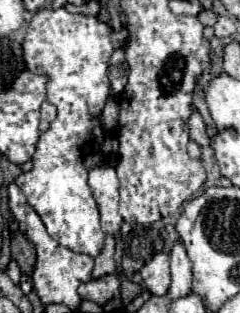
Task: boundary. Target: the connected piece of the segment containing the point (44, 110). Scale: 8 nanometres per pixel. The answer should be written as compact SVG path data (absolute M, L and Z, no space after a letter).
M45 101L43 105L41 105L41 123L39 123L39 129L41 131L47 131L47 127L49 127L49 123L55 119L55 107L49 103L49 101Z

